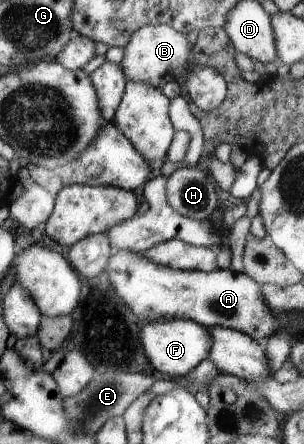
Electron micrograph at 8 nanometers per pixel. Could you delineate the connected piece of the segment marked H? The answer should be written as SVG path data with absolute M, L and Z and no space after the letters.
M199 165L177 168L166 182L168 202L179 214L207 221L217 208L215 182Z

